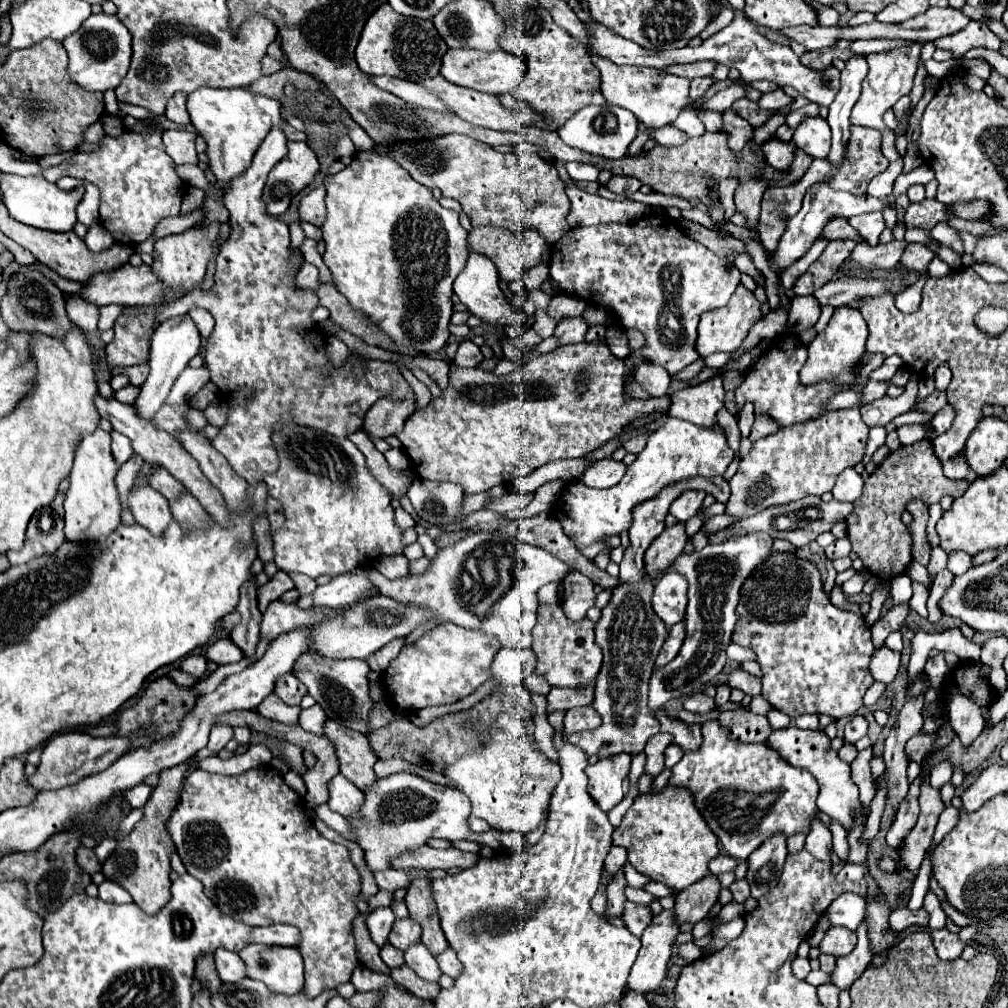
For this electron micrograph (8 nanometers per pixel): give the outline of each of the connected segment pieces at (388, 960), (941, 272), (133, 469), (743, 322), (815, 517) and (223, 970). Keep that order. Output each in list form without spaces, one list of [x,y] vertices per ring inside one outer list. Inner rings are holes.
[[[393,946],[381,948],[381,958],[383,958],[383,962],[385,962],[389,968],[399,968],[401,964],[405,964],[403,952],[401,952],[401,950],[395,950]]]
[[[935,256],[935,258],[931,260],[931,264],[929,264],[929,276],[931,276],[931,278],[943,278],[947,272],[949,272],[947,262],[943,262],[941,258]]]
[[[133,454],[132,457],[120,467],[115,478],[115,484],[123,509],[123,514],[121,514],[123,524],[135,524],[135,518],[133,518],[133,514],[131,514],[128,505],[128,495],[134,486],[135,479],[143,462],[144,460],[139,455]]]
[[[741,284],[737,286],[737,292],[731,296],[729,304],[723,306],[723,308],[717,308],[713,312],[705,312],[705,316],[701,316],[699,320],[699,328],[697,328],[697,354],[703,358],[703,356],[709,356],[709,354],[715,354],[715,352],[733,352],[741,346],[743,338],[747,336],[749,328],[761,318],[761,304],[759,300],[747,290],[743,288]]]
[[[807,496],[807,498],[801,498],[797,502],[765,508],[763,512],[759,512],[755,516],[749,516],[749,518],[733,524],[725,530],[719,530],[715,536],[711,536],[709,542],[721,542],[725,538],[731,538],[731,536],[737,536],[737,534],[747,534],[747,532],[765,532],[771,538],[783,538],[783,540],[791,542],[795,548],[799,548],[799,546],[805,546],[805,544],[813,542],[821,532],[829,532],[831,526],[845,520],[851,510],[853,510],[853,506],[847,504],[847,502],[837,502],[837,500],[823,502],[819,496]]]
[[[219,948],[215,952],[215,966],[217,966],[219,978],[223,982],[239,982],[247,976],[245,974],[245,962],[239,958],[239,954],[229,952],[225,948]]]

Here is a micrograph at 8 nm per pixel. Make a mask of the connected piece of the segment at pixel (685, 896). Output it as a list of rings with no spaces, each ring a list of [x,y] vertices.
[[[709,874],[701,878],[697,884],[691,884],[689,888],[681,890],[677,894],[677,904],[675,904],[677,922],[695,924],[701,918],[705,918],[713,908],[713,904],[719,900],[719,892],[721,892],[721,884],[715,874]]]

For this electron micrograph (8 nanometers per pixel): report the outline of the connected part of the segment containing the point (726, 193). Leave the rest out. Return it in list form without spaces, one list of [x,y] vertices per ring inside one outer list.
[[[727,178],[725,182],[721,182],[719,196],[721,196],[721,202],[723,202],[723,208],[725,208],[725,214],[727,214],[727,216],[733,216],[733,214],[735,214],[733,192],[735,192],[737,186],[739,186],[739,182],[733,182],[733,178]]]

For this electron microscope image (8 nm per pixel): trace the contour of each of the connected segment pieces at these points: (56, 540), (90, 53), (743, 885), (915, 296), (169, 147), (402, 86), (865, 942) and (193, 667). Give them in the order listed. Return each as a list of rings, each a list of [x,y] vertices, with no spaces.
[[[41,508],[33,514],[27,526],[27,540],[23,550],[9,552],[7,556],[11,564],[25,564],[33,558],[55,552],[63,542],[63,520],[51,508]]]
[[[103,12],[91,14],[81,24],[81,28],[63,42],[63,46],[69,54],[69,74],[73,76],[73,80],[77,80],[77,84],[83,84],[83,88],[89,88],[91,92],[117,88],[129,70],[131,34],[117,16],[109,16]]]
[[[745,878],[743,880],[735,880],[731,884],[731,892],[733,892],[733,900],[743,904],[749,898],[749,884],[747,884],[747,880]]]
[[[929,276],[921,277],[913,286],[905,288],[903,292],[897,294],[895,304],[897,304],[897,308],[899,308],[901,312],[915,312],[915,310],[919,308],[919,304],[921,304],[921,288],[925,285],[928,277]]]
[[[165,130],[163,146],[165,152],[175,160],[175,164],[198,165],[198,153],[195,148],[197,135],[187,130]]]
[[[369,76],[369,82],[375,84],[377,88],[383,88],[399,98],[403,98],[405,102],[419,106],[419,108],[431,108],[437,112],[447,112],[445,104],[441,104],[441,100],[437,100],[435,96],[429,96],[429,92],[425,92],[425,88],[417,86],[415,82],[409,80],[399,80],[393,76]]]
[[[861,922],[861,928],[857,930],[857,936],[859,936],[859,942],[857,942],[855,950],[849,956],[837,958],[837,966],[831,972],[831,984],[835,984],[839,990],[849,990],[851,984],[863,974],[863,970],[873,960],[865,922]]]
[[[193,654],[193,656],[187,656],[181,666],[179,666],[183,672],[195,676],[195,678],[201,678],[205,674],[205,668],[207,668],[207,662],[201,654]]]

